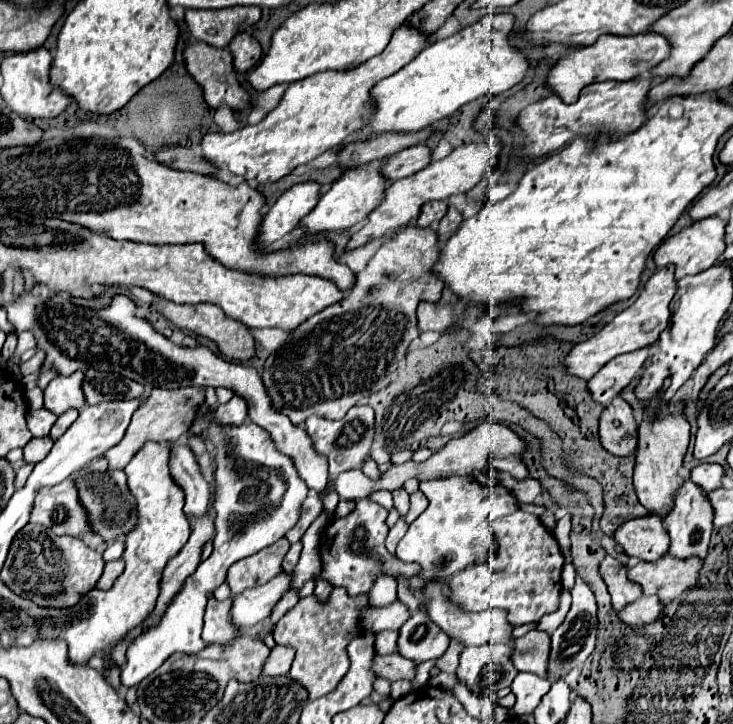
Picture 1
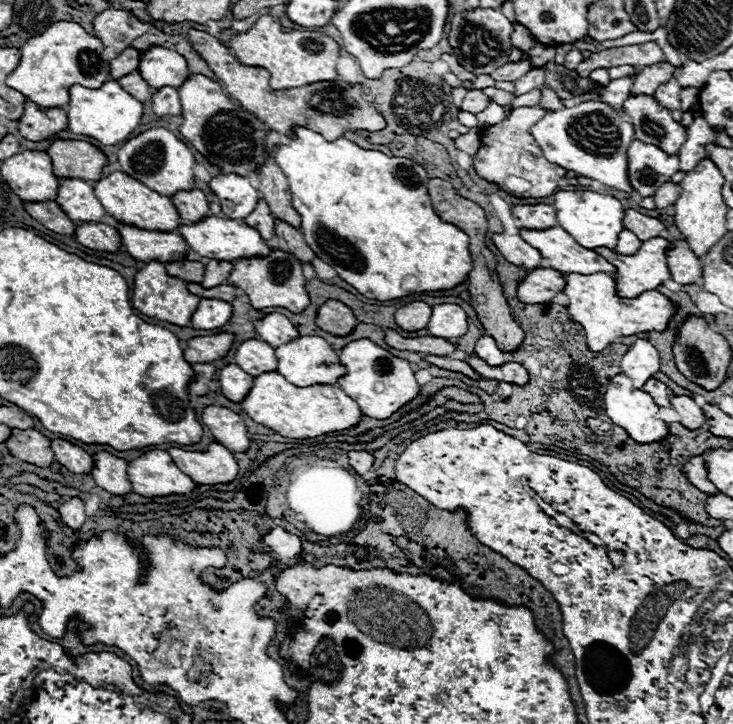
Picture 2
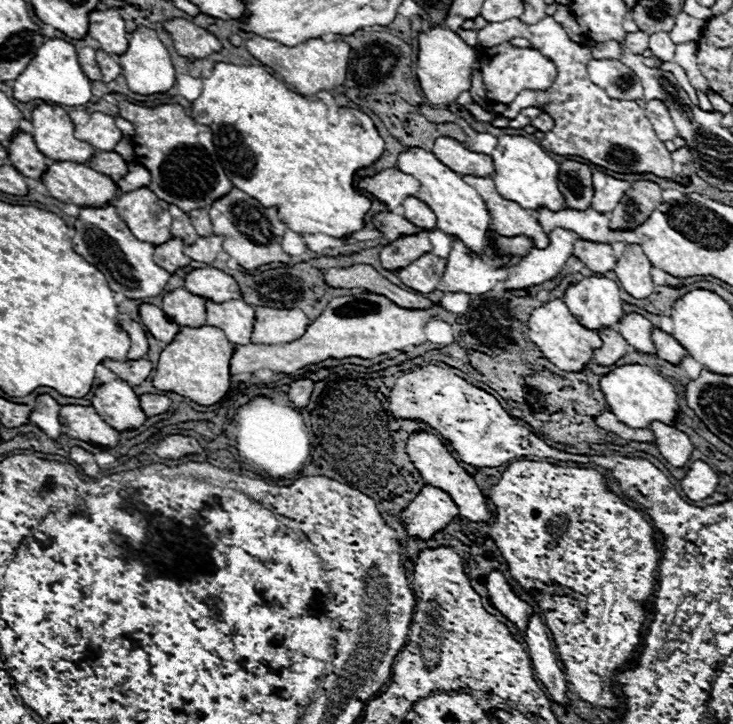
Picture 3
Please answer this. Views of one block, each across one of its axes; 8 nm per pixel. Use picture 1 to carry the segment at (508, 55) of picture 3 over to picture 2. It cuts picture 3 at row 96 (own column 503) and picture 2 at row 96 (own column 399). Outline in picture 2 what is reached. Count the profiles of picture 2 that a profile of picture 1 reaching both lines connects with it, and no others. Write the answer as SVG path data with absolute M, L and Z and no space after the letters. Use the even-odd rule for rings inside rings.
M550 88L542 90L540 108L548 108L550 112L534 124L532 136L538 140L546 160L586 178L598 180L614 190L628 194L634 192L628 180L628 146L634 140L634 126L624 116L614 112L608 104L596 100L566 108Z

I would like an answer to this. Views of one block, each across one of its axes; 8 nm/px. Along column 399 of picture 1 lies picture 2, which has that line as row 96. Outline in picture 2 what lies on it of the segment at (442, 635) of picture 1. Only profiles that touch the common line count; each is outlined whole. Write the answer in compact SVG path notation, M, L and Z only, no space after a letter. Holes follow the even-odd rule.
M630 96L624 102L624 112L634 124L638 140L656 144L664 152L678 156L680 146L688 138L688 130L670 116L670 110L658 106L654 96Z

